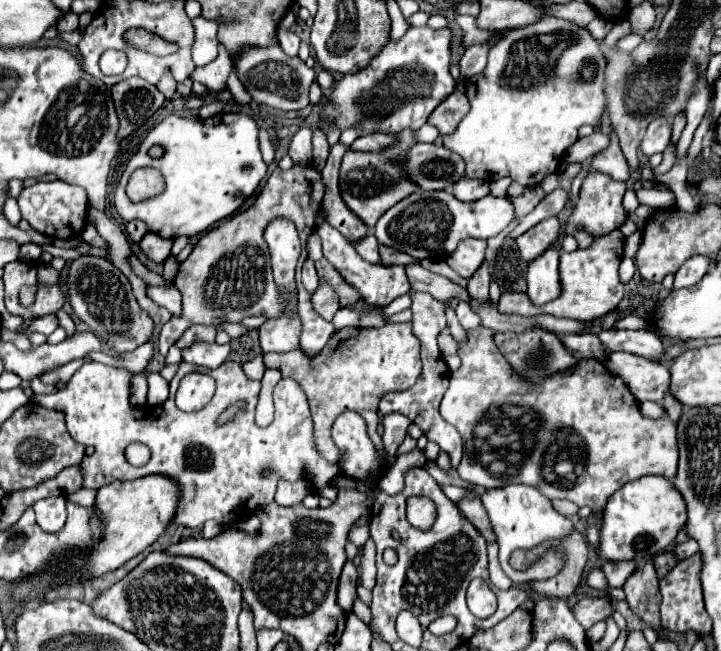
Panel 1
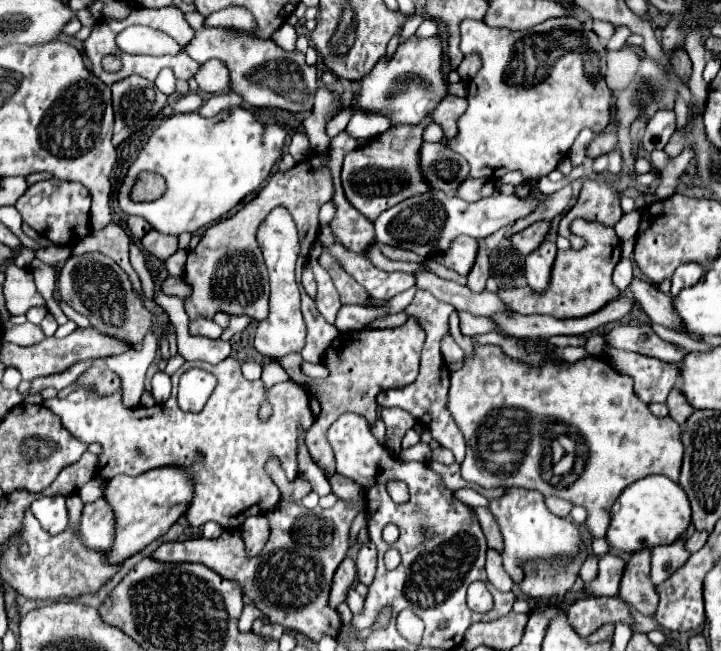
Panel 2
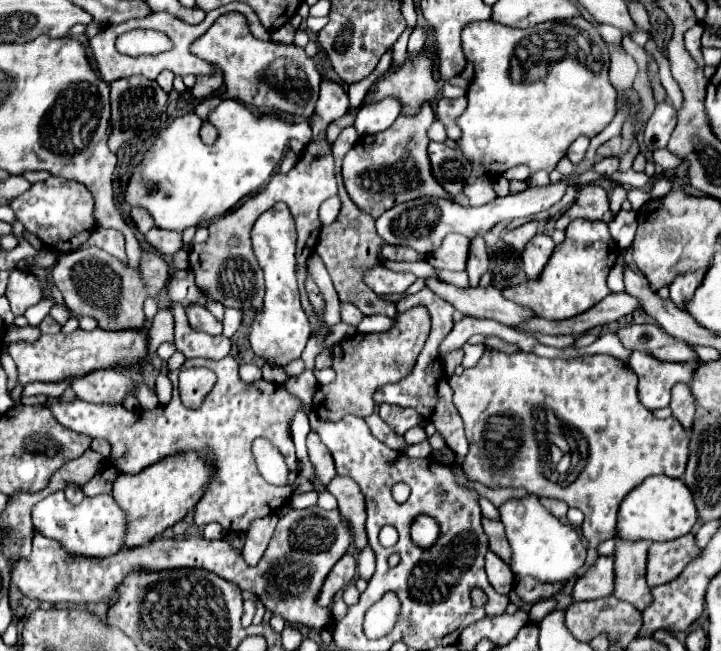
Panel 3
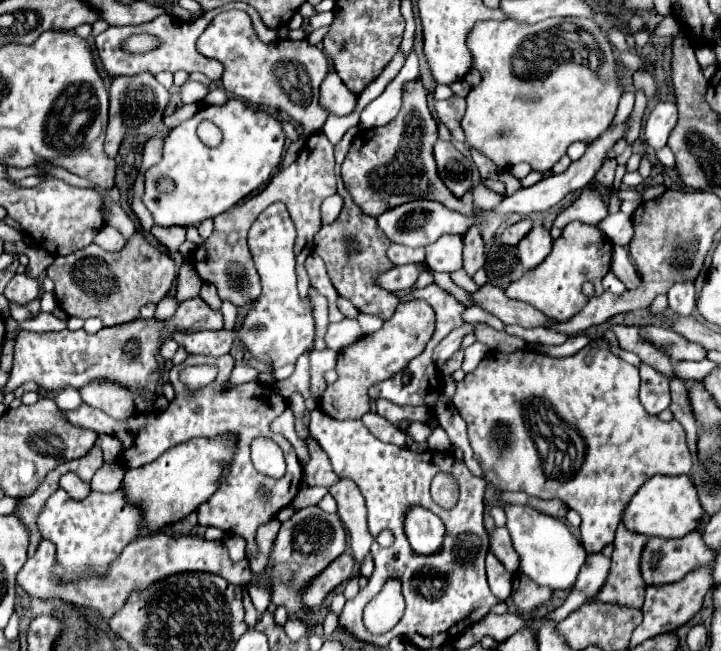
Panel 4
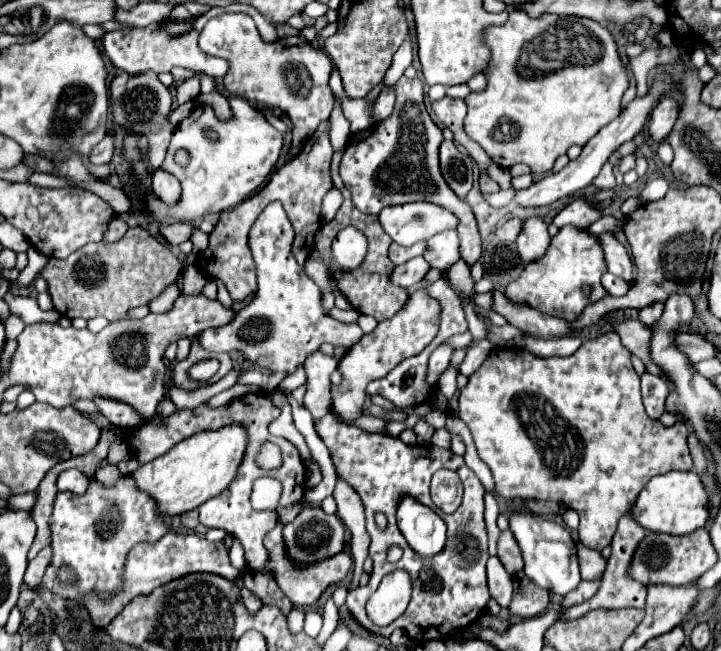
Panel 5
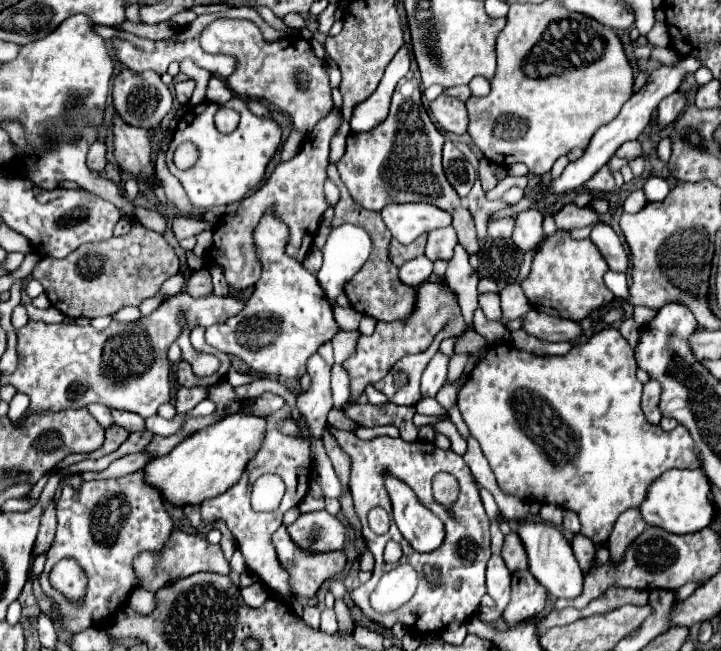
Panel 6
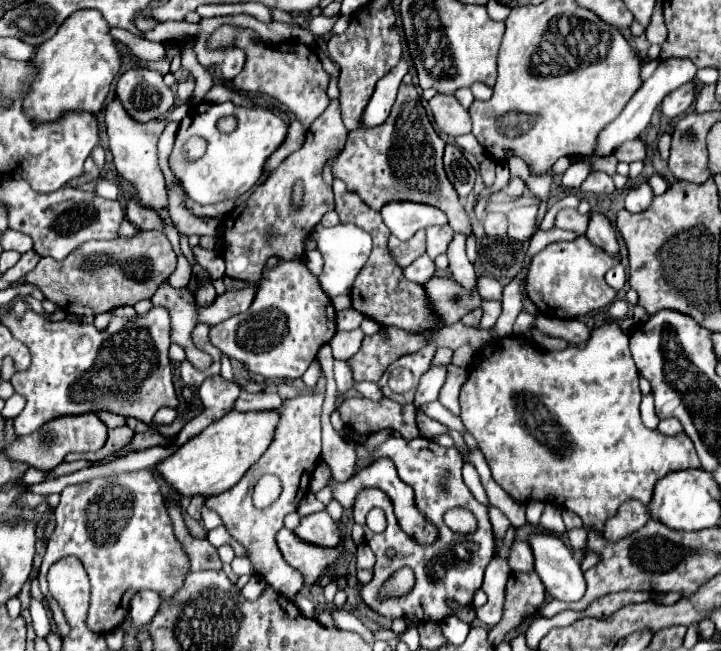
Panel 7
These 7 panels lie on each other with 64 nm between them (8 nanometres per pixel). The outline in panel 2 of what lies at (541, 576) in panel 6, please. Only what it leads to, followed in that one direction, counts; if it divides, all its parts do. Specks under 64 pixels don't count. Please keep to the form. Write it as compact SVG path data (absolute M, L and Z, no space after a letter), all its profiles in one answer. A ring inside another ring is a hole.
M508 488L506 494L502 494L500 498L492 498L488 508L496 518L504 538L504 550L502 550L504 570L516 584L524 580L522 562L534 562L538 558L550 558L554 554L576 556L580 544L580 534L576 524L572 520L552 514L546 508L544 496L540 492L526 488Z

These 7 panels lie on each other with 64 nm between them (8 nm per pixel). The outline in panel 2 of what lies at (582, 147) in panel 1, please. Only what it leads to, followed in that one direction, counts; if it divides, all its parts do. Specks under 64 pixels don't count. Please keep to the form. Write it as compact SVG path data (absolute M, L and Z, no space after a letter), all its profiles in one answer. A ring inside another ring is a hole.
M602 132L598 136L594 136L594 140L586 146L586 156L588 158L596 158L606 154L608 150L616 148L616 134L614 132Z

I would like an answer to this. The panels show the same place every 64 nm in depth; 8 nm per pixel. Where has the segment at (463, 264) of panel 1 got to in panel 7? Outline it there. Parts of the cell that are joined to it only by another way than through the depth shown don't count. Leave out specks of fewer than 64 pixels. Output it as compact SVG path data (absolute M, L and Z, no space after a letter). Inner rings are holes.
M446 224L446 226L432 226L426 230L426 240L428 240L428 250L426 254L434 260L438 254L446 254L448 244L454 238L454 230Z

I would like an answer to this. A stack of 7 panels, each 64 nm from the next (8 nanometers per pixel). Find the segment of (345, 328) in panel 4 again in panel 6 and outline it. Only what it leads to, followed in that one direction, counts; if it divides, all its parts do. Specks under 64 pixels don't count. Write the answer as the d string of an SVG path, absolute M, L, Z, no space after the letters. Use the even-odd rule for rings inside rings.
M268 208L258 222L254 230L254 242L256 242L256 256L262 264L262 276L254 286L254 292L250 300L246 302L244 310L236 316L232 316L224 324L210 326L206 330L206 342L230 356L242 358L250 368L256 372L270 376L270 378L300 378L306 374L306 360L328 340L332 340L342 328L336 324L332 316L332 306L328 304L328 298L324 290L320 288L318 280L314 274L310 274L296 258L290 258L286 254L286 244L288 244L288 226Z

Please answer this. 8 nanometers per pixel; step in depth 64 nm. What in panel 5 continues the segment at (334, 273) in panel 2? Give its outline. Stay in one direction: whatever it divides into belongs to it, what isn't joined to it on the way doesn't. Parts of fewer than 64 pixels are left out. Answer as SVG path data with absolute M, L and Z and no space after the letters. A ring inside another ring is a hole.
M336 150L334 152L334 160L332 160L332 180L334 180L334 186L342 192L344 196L344 204L340 206L336 218L328 224L322 224L320 230L316 232L316 238L314 238L314 248L320 252L322 260L328 264L330 262L330 254L332 254L332 240L336 236L336 232L340 228L346 228L346 226L354 226L358 230L362 230L366 236L368 236L368 252L366 252L366 258L364 262L354 268L352 272L336 272L334 274L334 280L336 280L336 286L338 290L348 298L348 302L352 304L352 308L360 314L368 314L368 316L374 316L376 320L388 320L396 314L398 308L404 306L404 302L408 300L408 292L404 288L396 288L390 284L390 272L394 268L394 264L390 262L388 258L388 246L392 244L390 236L380 228L380 222L378 222L378 216L370 216L370 214L364 214L360 212L352 200L350 200L350 192L346 190L346 186L342 184L340 176L338 176L338 166L340 166L340 160L342 160L342 154L344 150Z

